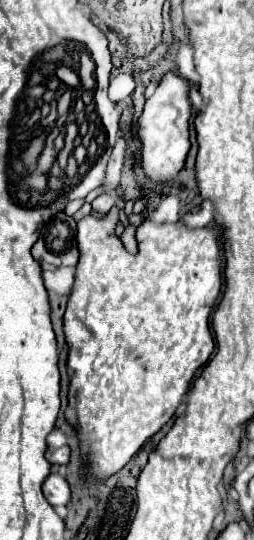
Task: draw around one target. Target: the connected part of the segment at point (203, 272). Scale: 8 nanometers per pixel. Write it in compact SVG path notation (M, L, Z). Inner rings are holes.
M110 210L104 218L96 218L92 214L84 216L82 220L78 220L78 250L80 250L80 262L76 266L76 282L72 288L72 294L68 298L68 306L66 306L66 314L64 314L64 334L66 334L66 342L70 346L68 352L68 368L72 370L72 378L70 378L70 392L68 392L68 410L66 410L66 420L78 430L80 436L80 446L82 446L82 458L84 458L84 466L88 470L88 476L100 478L104 480L110 474L116 474L118 470L122 470L128 460L142 448L142 444L146 440L150 440L176 412L176 408L184 402L186 392L190 390L190 384L198 372L198 368L202 368L212 350L214 350L214 338L210 332L210 314L218 302L220 290L222 290L222 228L214 222L212 226L204 226L204 228L190 228L184 222L152 222L150 218L146 218L140 226L138 226L138 252L130 254L124 244L120 242L120 238L114 234L116 228L116 210Z

